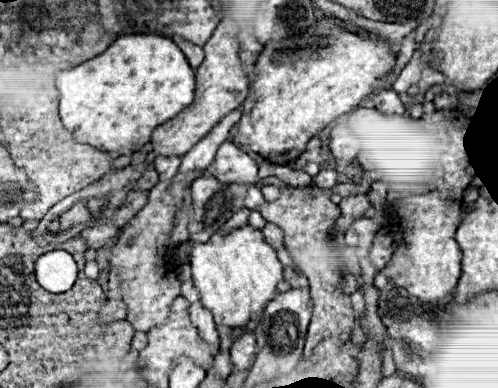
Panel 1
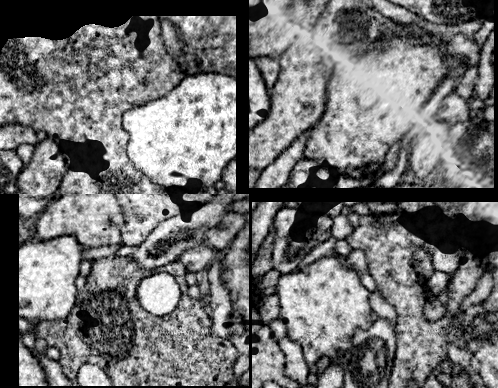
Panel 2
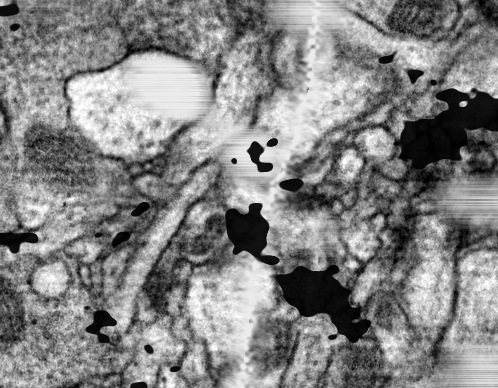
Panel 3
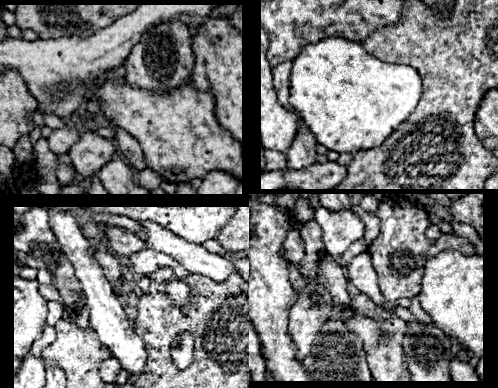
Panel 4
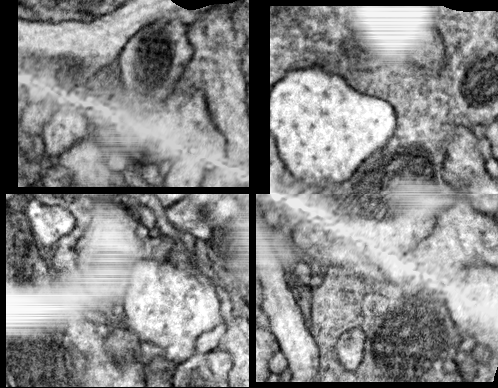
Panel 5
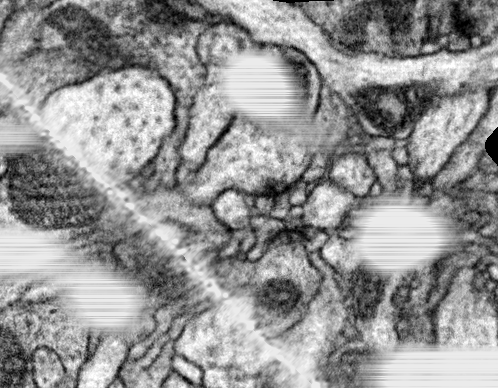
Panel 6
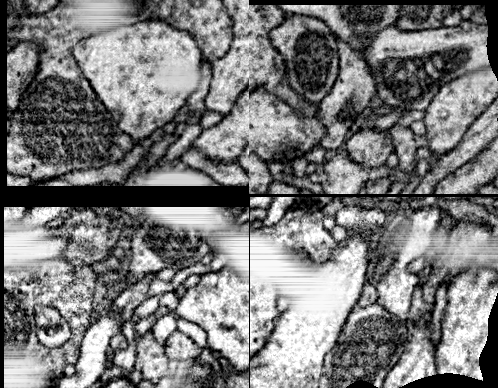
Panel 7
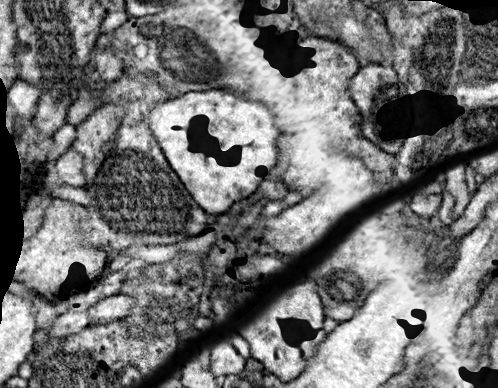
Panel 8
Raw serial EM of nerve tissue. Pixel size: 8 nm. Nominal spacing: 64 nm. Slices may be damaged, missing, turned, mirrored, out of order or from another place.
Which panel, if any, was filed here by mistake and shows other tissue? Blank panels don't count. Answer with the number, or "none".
none

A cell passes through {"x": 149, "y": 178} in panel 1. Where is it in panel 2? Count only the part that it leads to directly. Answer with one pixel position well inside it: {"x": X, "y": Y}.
{"x": 242, "y": 207}

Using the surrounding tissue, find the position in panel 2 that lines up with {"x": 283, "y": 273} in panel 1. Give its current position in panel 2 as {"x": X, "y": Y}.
{"x": 369, "y": 301}

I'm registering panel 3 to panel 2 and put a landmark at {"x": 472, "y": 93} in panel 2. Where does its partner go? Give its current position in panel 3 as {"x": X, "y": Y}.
{"x": 420, "y": 109}

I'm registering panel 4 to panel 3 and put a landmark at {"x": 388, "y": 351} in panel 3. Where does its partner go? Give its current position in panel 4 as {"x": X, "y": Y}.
{"x": 307, "y": 344}

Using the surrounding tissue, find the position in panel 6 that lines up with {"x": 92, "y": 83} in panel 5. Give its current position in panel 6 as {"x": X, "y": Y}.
{"x": 345, "y": 108}

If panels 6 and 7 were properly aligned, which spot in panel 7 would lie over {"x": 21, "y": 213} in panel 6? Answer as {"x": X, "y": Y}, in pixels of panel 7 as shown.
{"x": 32, "y": 148}

